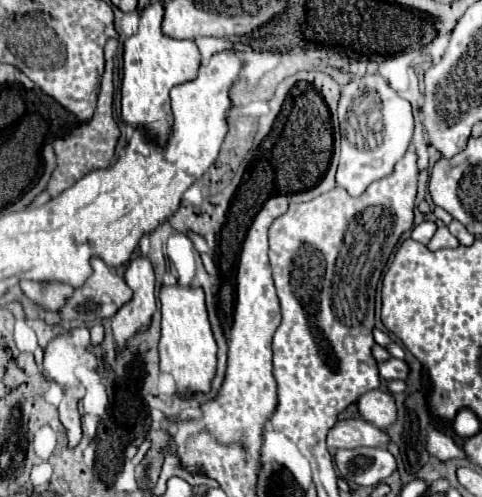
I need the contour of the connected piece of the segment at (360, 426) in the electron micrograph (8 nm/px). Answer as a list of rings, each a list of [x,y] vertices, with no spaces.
[[[363,419],[337,421],[327,435],[327,447],[331,451],[351,449],[351,447],[379,447],[381,443],[387,441],[389,437],[381,429]]]

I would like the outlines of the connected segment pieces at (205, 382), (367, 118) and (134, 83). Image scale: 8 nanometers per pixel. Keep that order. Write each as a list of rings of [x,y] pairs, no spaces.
[[[161,285],[161,341],[159,357],[161,371],[173,375],[179,395],[189,393],[209,393],[211,379],[215,377],[215,357],[217,341],[211,331],[211,323],[205,307],[205,293],[201,287],[183,287],[183,285]]]
[[[359,75],[345,85],[347,93],[339,103],[341,121],[341,159],[337,185],[349,195],[361,195],[373,181],[387,177],[395,163],[405,155],[413,137],[413,113],[409,101],[401,99],[381,75]]]
[[[161,1],[141,13],[139,31],[123,43],[123,85],[121,85],[121,117],[127,125],[145,131],[155,145],[165,145],[171,137],[171,105],[169,91],[175,85],[193,81],[199,71],[199,49],[193,41],[177,41],[165,37],[159,27],[163,19]]]

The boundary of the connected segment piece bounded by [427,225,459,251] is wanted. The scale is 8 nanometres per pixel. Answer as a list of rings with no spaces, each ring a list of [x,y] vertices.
[[[441,225],[441,227],[435,231],[433,239],[427,243],[427,247],[429,247],[431,251],[443,249],[443,247],[457,247],[457,245],[459,245],[459,241],[449,233],[449,229],[447,229],[445,225]]]

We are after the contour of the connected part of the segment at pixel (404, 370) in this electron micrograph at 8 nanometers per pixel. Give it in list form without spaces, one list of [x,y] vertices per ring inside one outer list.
[[[389,359],[389,361],[383,361],[379,363],[379,375],[385,379],[385,381],[391,381],[391,379],[407,379],[407,373],[409,373],[409,367],[405,361],[399,361],[399,359]]]

